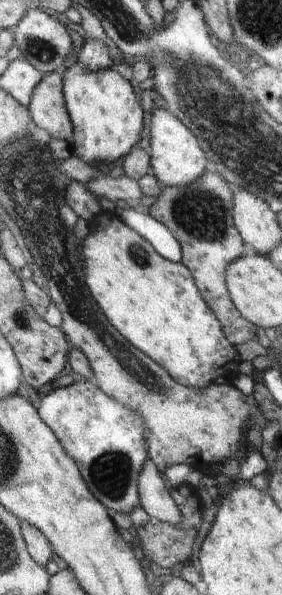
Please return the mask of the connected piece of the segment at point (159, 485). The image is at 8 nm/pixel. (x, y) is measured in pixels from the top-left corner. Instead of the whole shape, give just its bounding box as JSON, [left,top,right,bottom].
[139,457,182,526]

